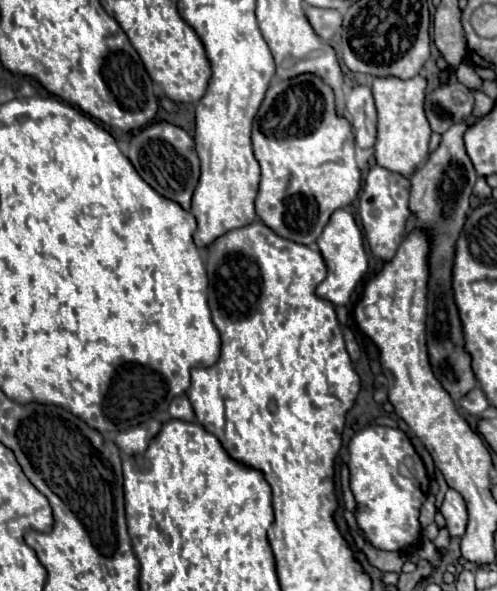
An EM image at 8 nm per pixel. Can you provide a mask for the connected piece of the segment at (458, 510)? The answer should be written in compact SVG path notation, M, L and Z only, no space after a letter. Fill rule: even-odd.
M448 490L444 496L444 504L440 508L446 528L450 532L450 538L460 538L466 532L468 524L468 512L466 512L466 502L456 490Z

